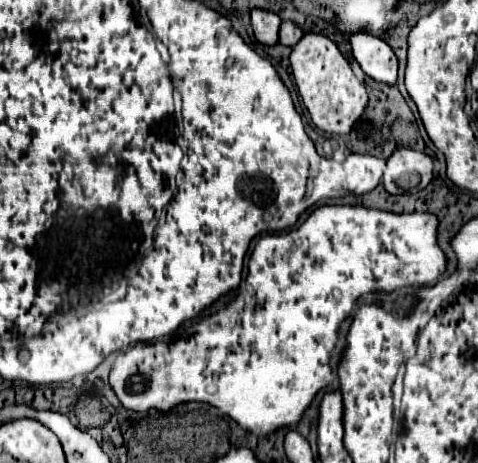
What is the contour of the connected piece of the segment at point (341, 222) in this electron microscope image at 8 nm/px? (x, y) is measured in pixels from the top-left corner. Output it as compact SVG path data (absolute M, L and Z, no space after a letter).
M322 205L316 209L316 213L312 217L308 215L308 219L300 227L296 227L292 231L284 231L284 233L262 233L256 243L258 243L258 249L254 249L254 257L258 251L258 261L256 259L248 261L248 279L244 281L246 287L230 303L214 305L206 317L202 317L198 323L192 323L188 329L184 329L176 337L176 339L184 339L184 341L134 343L124 353L116 355L114 365L110 369L110 385L126 409L132 409L132 411L158 409L158 411L166 413L180 403L200 401L200 403L208 403L208 405L216 407L222 415L228 415L230 419L234 419L238 423L238 427L242 427L244 431L248 431L256 437L268 439L274 433L278 433L280 429L294 429L302 421L306 409L312 405L318 391L332 385L330 353L338 343L338 329L340 329L342 321L352 313L354 305L358 303L358 297L362 297L366 293L376 293L376 291L394 293L396 289L404 289L414 283L436 283L446 275L446 267L448 267L448 257L438 247L438 217L434 213L418 213L418 211L416 213L390 213L390 211L370 209L370 207L362 207L362 205Z

